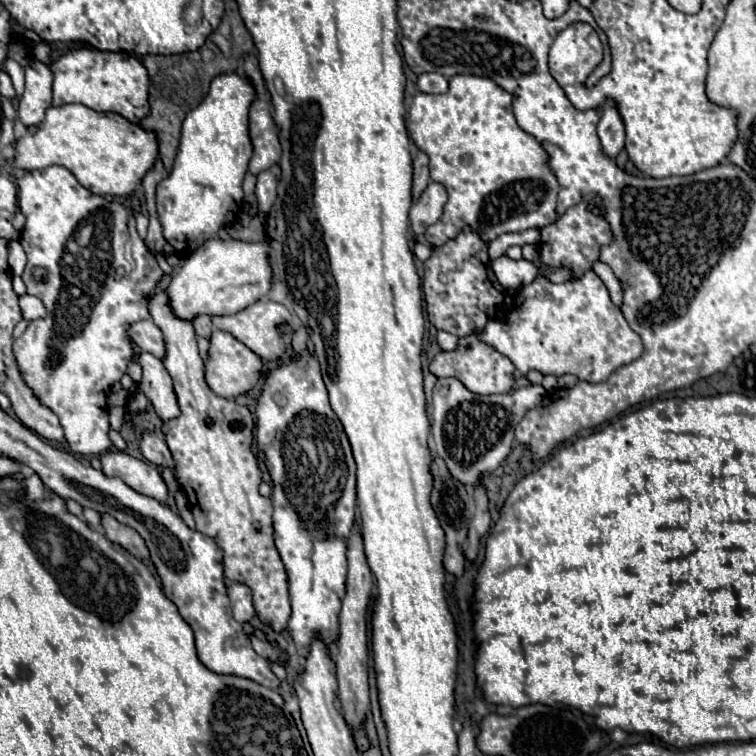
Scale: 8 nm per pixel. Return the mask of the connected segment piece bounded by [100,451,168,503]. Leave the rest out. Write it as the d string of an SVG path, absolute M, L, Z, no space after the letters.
M106 451L100 455L102 461L102 473L108 477L122 477L122 481L132 487L134 491L152 497L160 503L166 501L168 489L160 477L160 471L156 465L144 463L140 459L134 459L126 455L124 451Z

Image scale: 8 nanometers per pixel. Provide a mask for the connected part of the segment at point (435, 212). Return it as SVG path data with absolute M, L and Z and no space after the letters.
M430 183L424 189L424 195L410 209L410 223L416 235L424 233L426 227L430 227L440 219L446 199L448 199L448 193L444 191L444 187L440 187L440 183Z

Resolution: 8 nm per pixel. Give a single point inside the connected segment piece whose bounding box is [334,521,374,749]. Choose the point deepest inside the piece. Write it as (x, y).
(351, 650)

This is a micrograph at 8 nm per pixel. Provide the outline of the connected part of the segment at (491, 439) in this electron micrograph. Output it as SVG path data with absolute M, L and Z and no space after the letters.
M444 377L436 381L432 393L432 437L436 453L446 461L450 473L462 481L474 485L484 473L494 471L510 453L512 435L524 413L536 407L546 389L542 385L528 385L524 389L504 395L476 395L470 393L456 377Z

